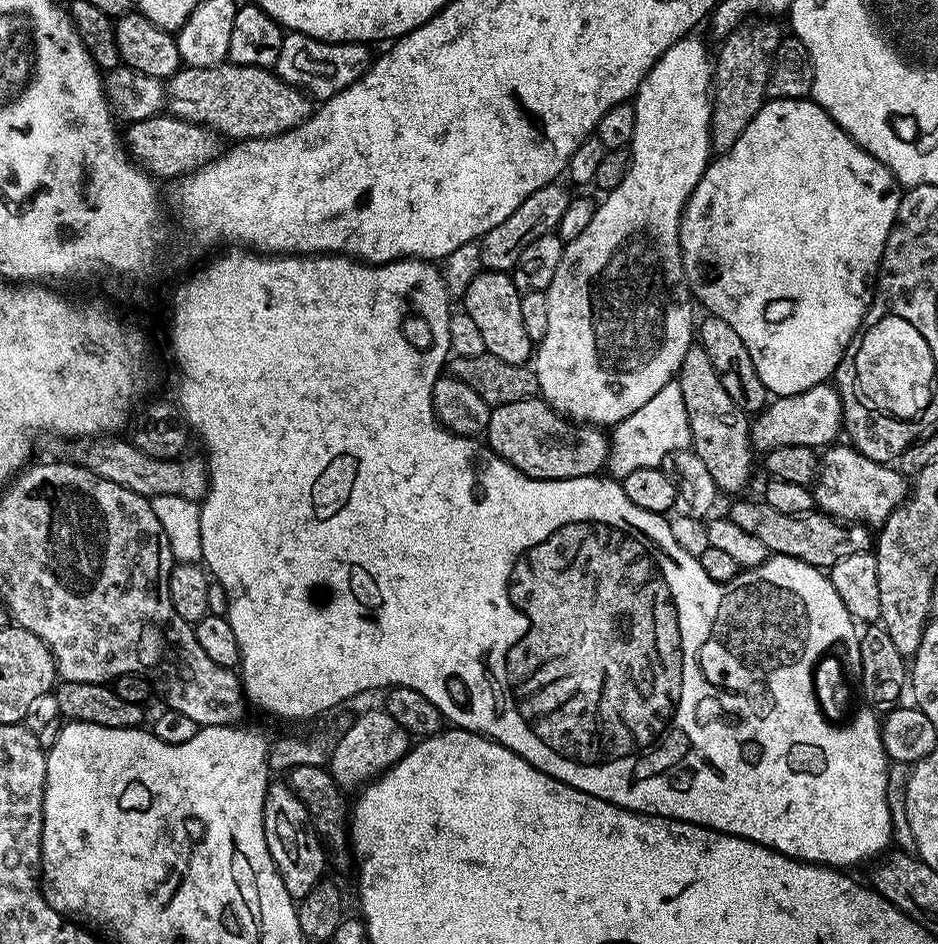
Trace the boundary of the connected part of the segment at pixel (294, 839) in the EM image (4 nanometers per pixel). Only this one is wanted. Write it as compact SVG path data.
M269 783L264 795L264 833L270 858L274 862L277 874L282 878L282 886L286 886L293 898L310 894L310 890L314 890L314 886L319 884L325 875L326 849L308 820L306 806L287 783Z

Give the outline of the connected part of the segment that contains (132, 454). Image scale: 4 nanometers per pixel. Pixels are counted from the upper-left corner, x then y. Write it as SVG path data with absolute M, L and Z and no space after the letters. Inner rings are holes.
M52 438L48 448L53 452L53 457L69 464L76 464L80 468L89 468L96 476L106 478L110 482L118 482L118 486L126 486L126 490L134 490L140 496L149 498L158 494L178 494L178 498L190 498L194 501L201 501L204 495L208 493L208 465L199 455L185 455L183 458L175 460L159 460L150 458L150 454L142 454L136 445L127 439L116 440L120 438Z

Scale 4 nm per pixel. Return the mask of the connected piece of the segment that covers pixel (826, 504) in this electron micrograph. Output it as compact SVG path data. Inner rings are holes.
M833 443L831 446L823 449L822 463L818 468L818 479L814 484L816 508L827 515L836 517L841 522L859 522L865 526L879 526L884 524L886 518L890 518L893 510L899 504L904 503L910 491L909 481L895 467L874 462L847 443L844 443L845 445L840 443Z

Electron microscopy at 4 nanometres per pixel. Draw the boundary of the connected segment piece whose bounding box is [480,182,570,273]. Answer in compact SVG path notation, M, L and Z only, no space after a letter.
M553 182L542 186L542 190L534 190L534 194L530 194L530 198L526 198L526 202L522 202L522 206L518 206L518 210L506 218L506 222L494 226L494 230L483 236L480 250L485 269L511 273L519 264L522 254L526 254L527 248L534 246L538 238L549 235L558 228L570 199L570 192L562 185L563 183Z

